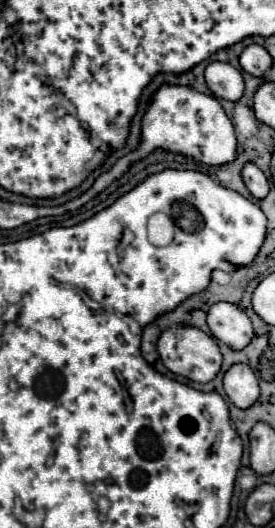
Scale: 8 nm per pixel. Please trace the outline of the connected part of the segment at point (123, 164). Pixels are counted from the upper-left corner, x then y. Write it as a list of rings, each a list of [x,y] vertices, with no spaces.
[[[162,85],[160,91],[154,95],[148,113],[142,119],[142,143],[140,143],[140,147],[134,153],[128,153],[122,159],[118,159],[116,165],[108,173],[102,173],[86,193],[82,193],[78,199],[70,201],[68,211],[80,209],[92,197],[102,193],[112,181],[120,179],[130,169],[130,165],[134,161],[148,157],[156,149],[164,149],[164,151],[170,151],[170,153],[180,153],[184,157],[192,157],[200,163],[214,165],[214,167],[216,165],[228,165],[228,163],[232,163],[232,159],[236,159],[234,125],[230,123],[222,105],[214,97],[198,93],[190,87]]]

